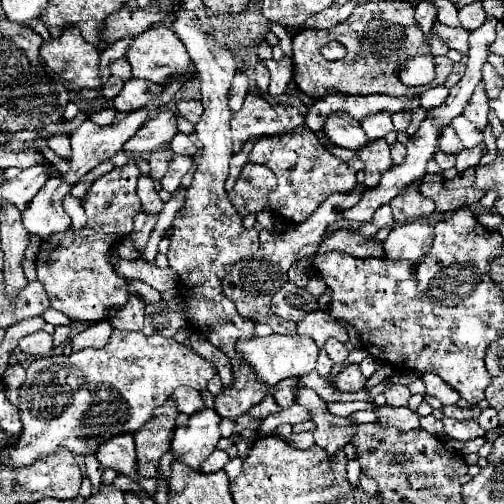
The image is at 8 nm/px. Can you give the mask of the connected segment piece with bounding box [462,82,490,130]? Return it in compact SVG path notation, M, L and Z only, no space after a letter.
M480 82L476 86L472 98L470 98L470 104L464 108L462 114L470 122L474 122L480 130L484 130L486 124L488 124L488 112L490 112L490 108L488 108L488 96L486 96L486 90L484 90L484 82Z

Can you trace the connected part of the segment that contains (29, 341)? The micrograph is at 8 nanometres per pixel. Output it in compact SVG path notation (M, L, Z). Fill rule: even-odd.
M44 330L36 332L36 334L30 334L26 338L20 340L20 350L26 352L26 354L32 354L32 356L48 356L54 348L52 348L52 336Z

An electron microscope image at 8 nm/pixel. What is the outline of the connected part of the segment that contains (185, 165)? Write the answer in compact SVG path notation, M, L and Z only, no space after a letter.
M174 154L166 176L161 180L162 187L169 193L175 192L191 166L191 157Z

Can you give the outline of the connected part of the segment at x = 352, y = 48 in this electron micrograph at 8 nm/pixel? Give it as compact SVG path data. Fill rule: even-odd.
M366 2L358 6L358 14L362 18L370 18L362 26L352 26L352 24L342 24L334 26L330 30L314 30L314 28L304 28L298 30L292 36L292 64L294 64L294 82L296 86L310 98L320 100L328 94L356 94L356 96L368 96L368 94L386 94L386 96L406 96L414 98L420 96L428 88L442 86L446 78L452 72L454 62L448 56L436 56L436 78L434 82L426 86L416 86L408 88L404 86L398 76L396 76L396 66L408 58L414 56L426 56L430 54L430 46L424 40L424 34L420 26L414 20L414 8L404 4L404 2ZM338 40L346 46L348 54L342 60L330 62L320 54L320 48L326 46L328 42Z

